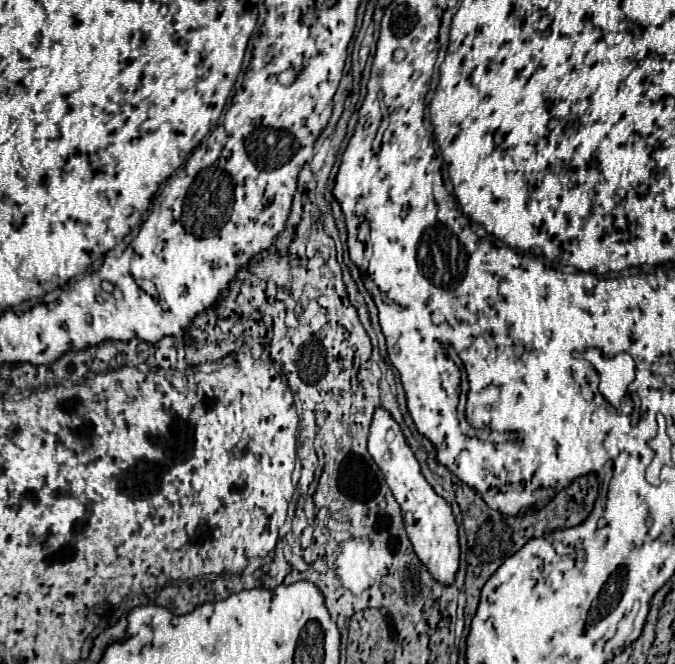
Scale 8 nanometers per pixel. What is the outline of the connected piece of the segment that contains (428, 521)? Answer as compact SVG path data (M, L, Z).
M378 408L372 418L370 436L368 436L368 452L374 458L374 462L378 464L378 468L382 470L396 502L402 508L404 526L406 526L406 532L408 532L408 538L414 546L416 556L430 570L434 580L438 580L444 586L452 586L458 566L460 566L458 526L454 522L452 508L424 480L424 476L420 472L420 464L414 458L412 450L408 448L400 426L382 408Z

